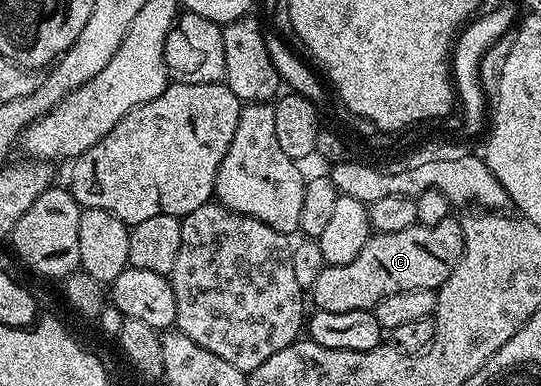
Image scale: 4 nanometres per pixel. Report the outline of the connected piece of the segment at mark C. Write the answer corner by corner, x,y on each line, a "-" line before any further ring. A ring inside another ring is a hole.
453,217
430,227
414,225
399,229
399,233
374,234
365,242
363,249
359,249
359,257
355,257
355,261
347,261
347,265
327,265
323,273
315,277
315,285
311,289
312,306
327,313
347,313
372,309
382,297
391,293
411,289
433,291
449,280
455,265
459,265
462,253
461,224

